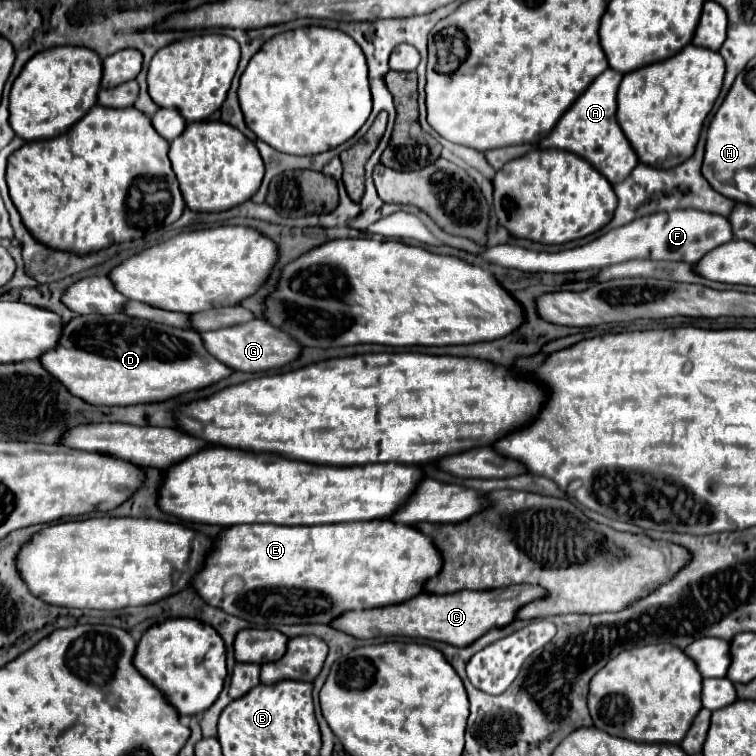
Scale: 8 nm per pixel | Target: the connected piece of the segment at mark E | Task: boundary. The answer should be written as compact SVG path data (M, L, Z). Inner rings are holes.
M392 520L320 524L320 526L276 526L276 524L240 524L226 528L206 566L192 580L192 588L212 606L244 618L256 626L278 624L328 624L350 610L382 608L402 604L418 596L424 582L442 570L442 556L434 542L414 526ZM230 576L244 578L240 596L226 596L222 586Z

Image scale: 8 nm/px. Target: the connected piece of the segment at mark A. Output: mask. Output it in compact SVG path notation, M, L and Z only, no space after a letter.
M604 70L572 104L572 108L558 120L554 130L540 142L540 148L558 148L578 154L580 158L588 160L596 170L600 170L600 174L604 174L608 182L622 182L632 172L632 166L638 164L638 158L616 122L616 92L620 80L622 76L616 70Z

